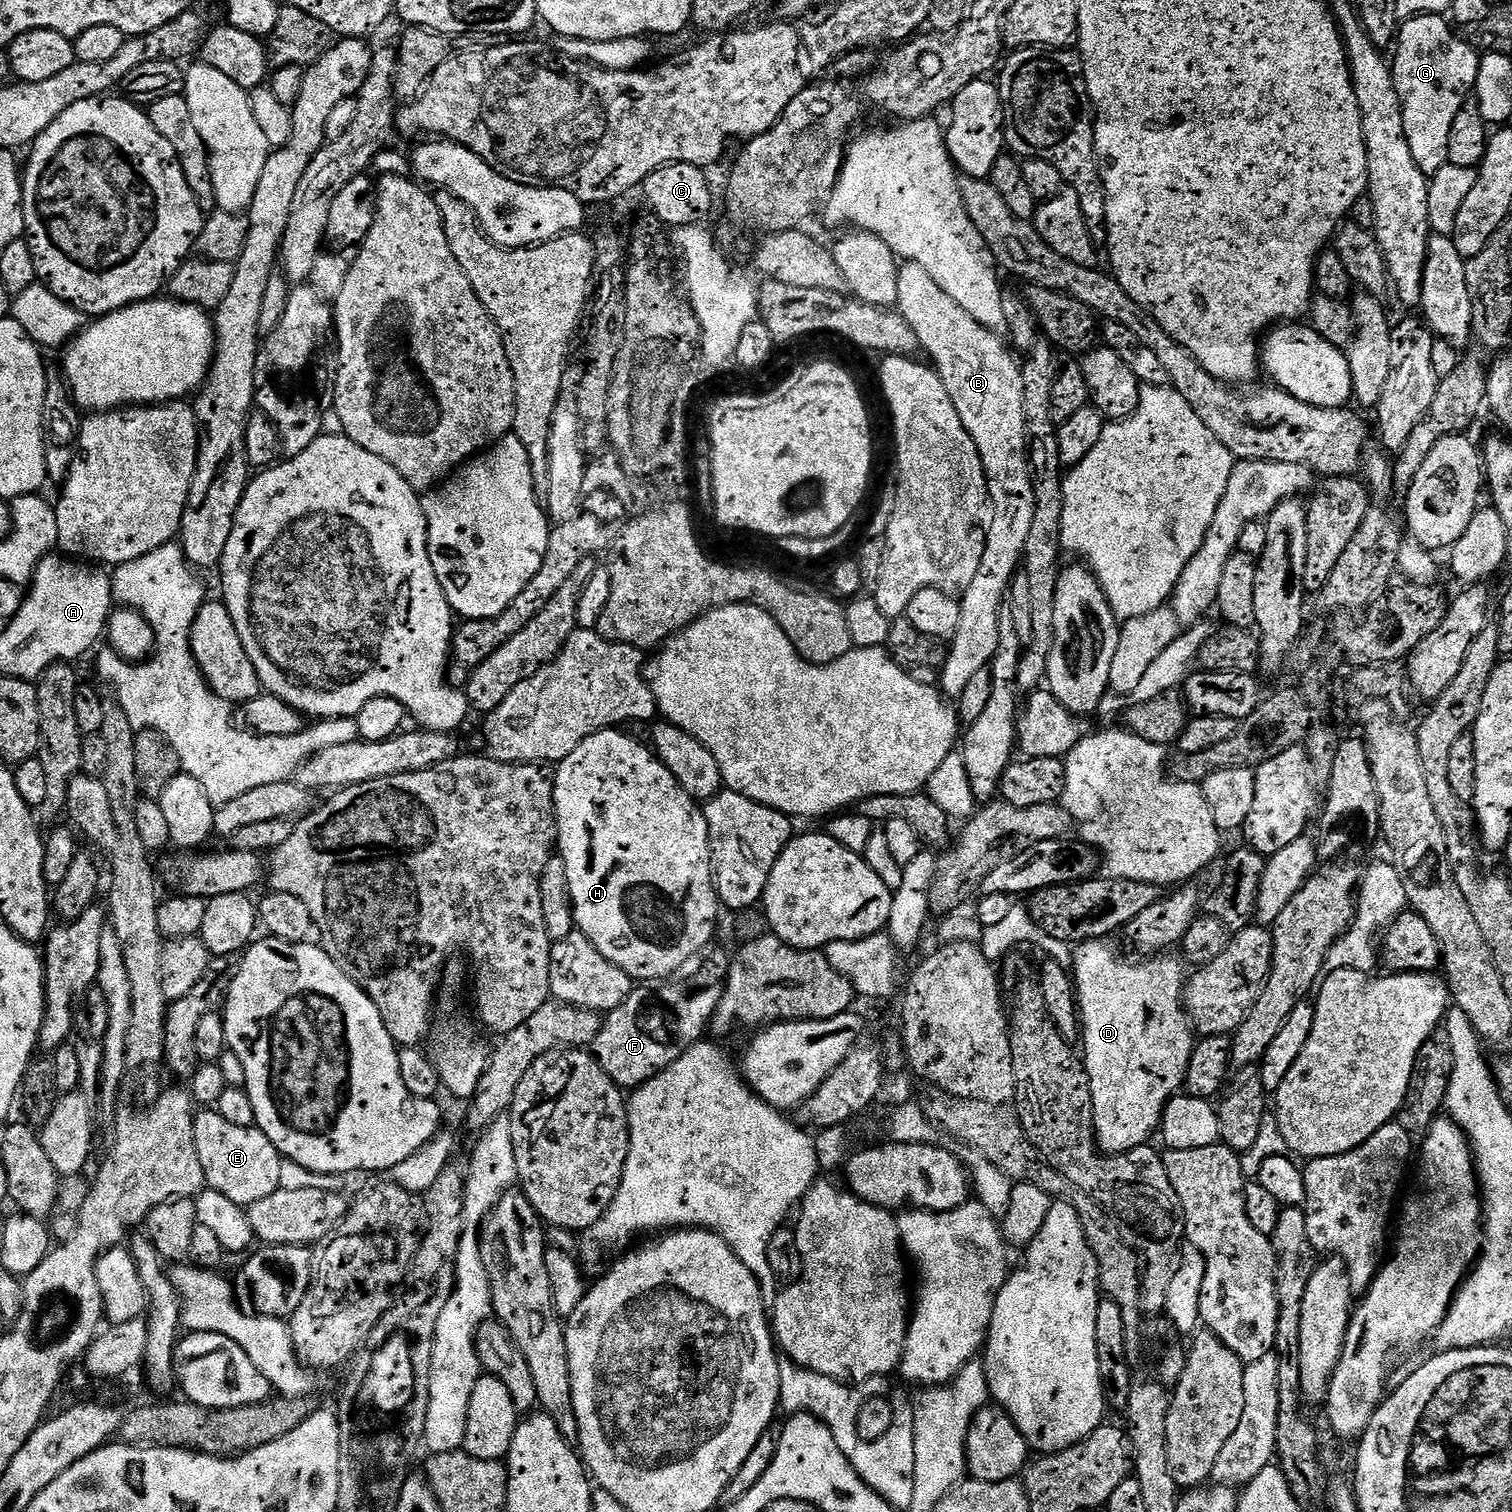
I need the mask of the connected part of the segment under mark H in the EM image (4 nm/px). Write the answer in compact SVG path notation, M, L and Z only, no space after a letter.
M624 730L599 732L586 738L565 760L554 768L552 797L556 811L556 842L562 862L566 862L566 878L572 895L572 909L576 927L594 946L602 958L610 958L614 966L626 970L626 974L636 982L664 982L675 977L676 972L691 956L699 957L713 943L712 935L716 932L716 919L722 913L720 899L716 896L716 883L712 880L712 855L710 854L710 834L704 817L703 807L666 770L647 743L636 740Z

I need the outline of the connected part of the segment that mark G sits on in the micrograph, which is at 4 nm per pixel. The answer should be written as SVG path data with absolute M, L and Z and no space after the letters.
M1440 14L1407 17L1399 25L1394 41L1396 57L1390 60L1392 81L1402 104L1406 142L1410 142L1410 154L1414 154L1418 170L1429 178L1449 163L1450 126L1473 95L1482 57L1463 38L1455 36L1453 25L1444 19Z

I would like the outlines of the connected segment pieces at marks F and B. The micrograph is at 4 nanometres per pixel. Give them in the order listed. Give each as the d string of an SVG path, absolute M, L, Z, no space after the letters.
M715 948L699 961L700 969L689 974L688 984L676 978L659 986L633 987L630 998L603 1017L598 1038L594 1038L590 1051L621 1090L635 1090L654 1079L676 1059L682 1058L686 1050L705 1039L718 1002L722 1002L730 963L730 956Z
M913 262L900 264L898 302L895 307L902 318L910 322L911 329L920 339L921 349L928 351L927 359L942 378L942 386L946 386L946 394L950 394L950 402L954 402L954 410L958 410L962 426L966 426L966 434L974 438L988 483L990 519L982 563L978 565L978 574L974 574L974 582L970 582L959 597L958 630L947 645L944 666L938 672L939 691L945 697L958 698L962 690L966 690L970 678L974 678L978 670L988 668L994 658L998 647L999 618L1006 602L1008 586L1021 567L1026 538L1030 535L1030 522L1034 522L1032 471L1028 469L1028 454L1024 446L1026 422L1022 422L1022 374L1020 364L1015 360L1017 357L1010 351L1009 345L1001 337L1000 341L993 329L970 318L970 314L966 314L966 310L962 310L962 306L958 306L958 302L954 302L954 298L950 298L950 294L946 294L922 266Z

